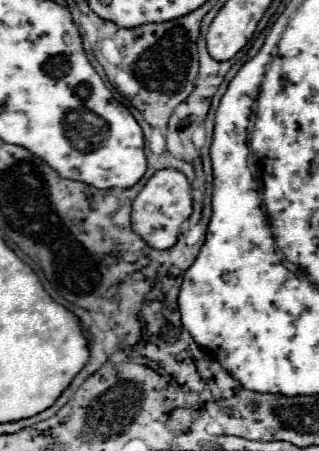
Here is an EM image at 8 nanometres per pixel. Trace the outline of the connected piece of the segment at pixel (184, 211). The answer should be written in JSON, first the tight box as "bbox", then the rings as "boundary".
{"bbox":[131,169,191,249],"boundary":[[[161,169],[145,183],[145,187],[135,197],[131,225],[133,231],[155,249],[169,249],[175,245],[181,233],[181,223],[189,219],[191,211],[191,185],[187,177],[177,169]]]}

